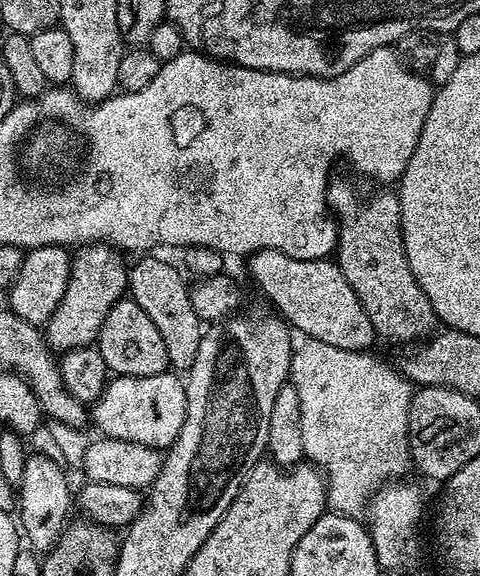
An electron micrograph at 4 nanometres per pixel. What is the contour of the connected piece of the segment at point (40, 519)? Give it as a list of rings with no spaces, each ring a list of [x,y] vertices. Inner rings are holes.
[[[28,454],[25,467],[21,472],[21,481],[17,485],[18,522],[21,524],[22,534],[31,542],[31,547],[40,553],[46,553],[55,546],[60,533],[69,522],[67,510],[73,507],[73,489],[67,484],[64,468],[49,457],[41,454]]]

